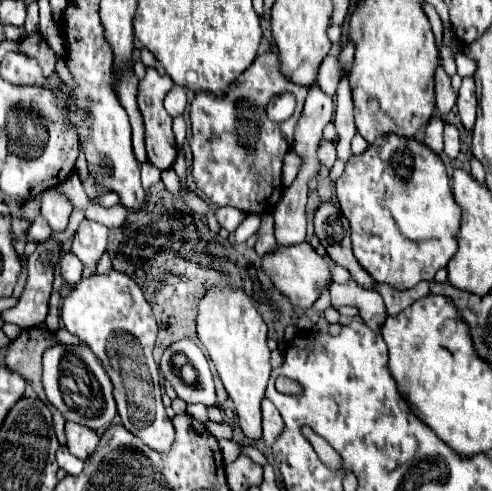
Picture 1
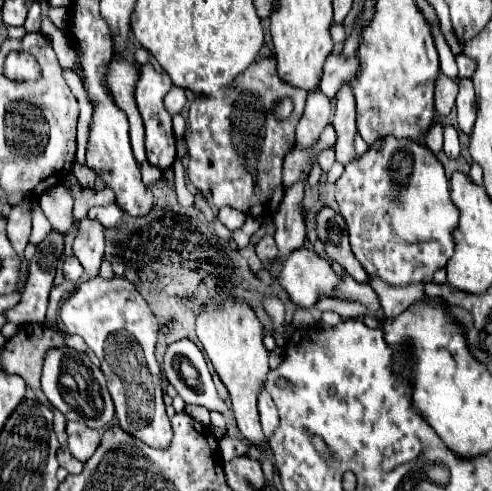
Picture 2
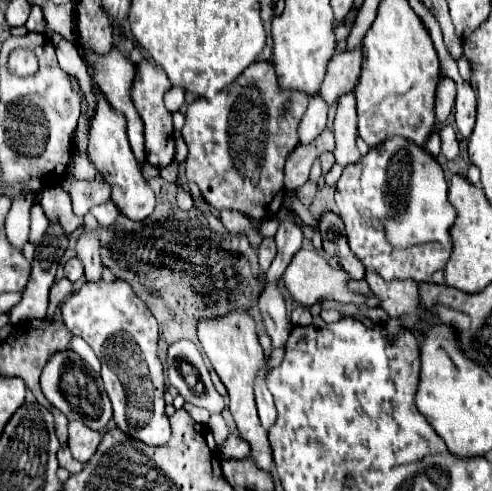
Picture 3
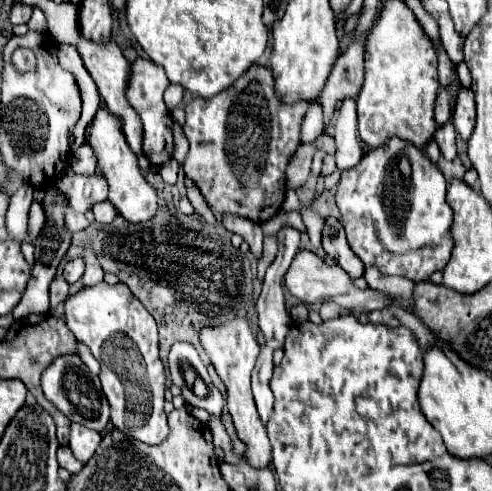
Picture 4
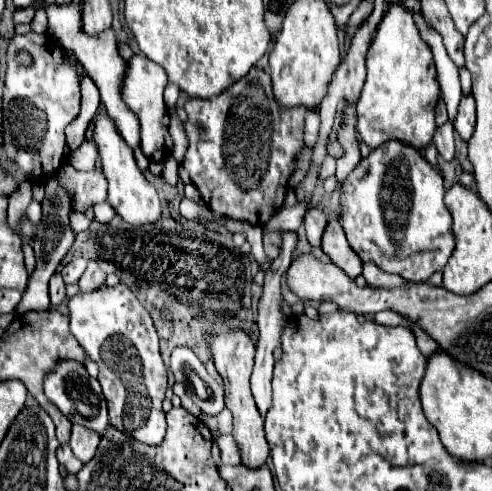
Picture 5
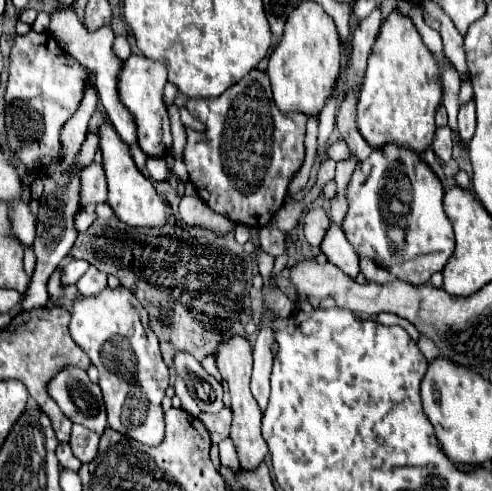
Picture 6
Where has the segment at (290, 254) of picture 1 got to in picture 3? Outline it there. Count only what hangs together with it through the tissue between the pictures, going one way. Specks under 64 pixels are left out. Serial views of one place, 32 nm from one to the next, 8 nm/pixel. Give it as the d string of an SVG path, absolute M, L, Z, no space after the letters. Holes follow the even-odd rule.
M316 250L296 252L296 256L292 258L290 266L286 268L286 272L282 276L282 282L284 282L284 286L288 286L288 292L292 294L292 298L306 308L310 308L310 306L314 306L322 300L334 300L334 302L340 302L340 304L356 304L356 306L368 306L368 308L382 306L380 298L374 292L358 294L358 292L348 290L348 286L346 286L348 280L350 280L350 276L342 268L334 270Z

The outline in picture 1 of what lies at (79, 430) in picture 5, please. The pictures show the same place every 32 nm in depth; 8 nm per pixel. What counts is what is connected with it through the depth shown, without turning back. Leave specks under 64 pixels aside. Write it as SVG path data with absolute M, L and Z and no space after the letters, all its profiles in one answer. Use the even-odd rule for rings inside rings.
M66 422L66 446L76 458L86 460L88 456L92 456L92 452L98 446L98 440L100 438L94 430L76 422Z

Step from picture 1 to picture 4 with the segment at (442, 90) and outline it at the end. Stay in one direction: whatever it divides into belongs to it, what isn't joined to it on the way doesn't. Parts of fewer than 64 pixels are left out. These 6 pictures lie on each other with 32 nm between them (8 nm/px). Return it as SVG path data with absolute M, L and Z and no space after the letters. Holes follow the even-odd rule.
M440 88L440 94L438 94L438 100L436 100L436 124L442 126L450 120L450 108L448 108L448 92L444 88Z

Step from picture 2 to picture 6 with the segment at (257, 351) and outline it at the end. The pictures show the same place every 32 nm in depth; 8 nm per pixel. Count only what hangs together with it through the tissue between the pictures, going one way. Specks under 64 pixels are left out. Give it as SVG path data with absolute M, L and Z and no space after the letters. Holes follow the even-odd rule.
M236 336L236 338L230 338L222 344L218 344L216 364L218 364L218 370L222 374L222 384L224 384L224 392L226 392L224 404L232 410L230 438L236 446L240 468L242 470L254 470L254 468L258 468L258 464L268 454L268 448L266 448L266 440L262 438L262 432L260 432L262 412L260 412L252 392L250 392L250 372L252 372L252 346L250 346L250 342L242 336Z

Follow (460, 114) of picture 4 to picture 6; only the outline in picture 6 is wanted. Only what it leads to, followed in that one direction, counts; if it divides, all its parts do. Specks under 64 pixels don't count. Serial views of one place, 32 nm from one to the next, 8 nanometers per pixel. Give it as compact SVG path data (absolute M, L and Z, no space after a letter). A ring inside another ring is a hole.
M470 100L466 106L460 108L458 112L458 132L460 138L468 144L474 136L474 128L476 128L476 108L474 108L474 100Z

